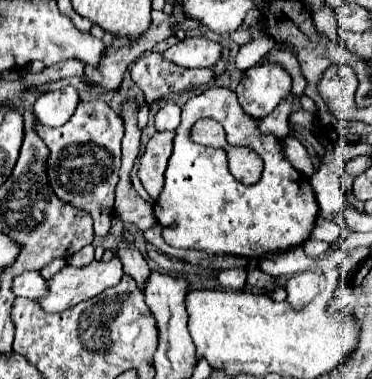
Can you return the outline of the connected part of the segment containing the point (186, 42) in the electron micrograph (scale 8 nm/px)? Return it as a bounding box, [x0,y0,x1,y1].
[162,37,220,69]

